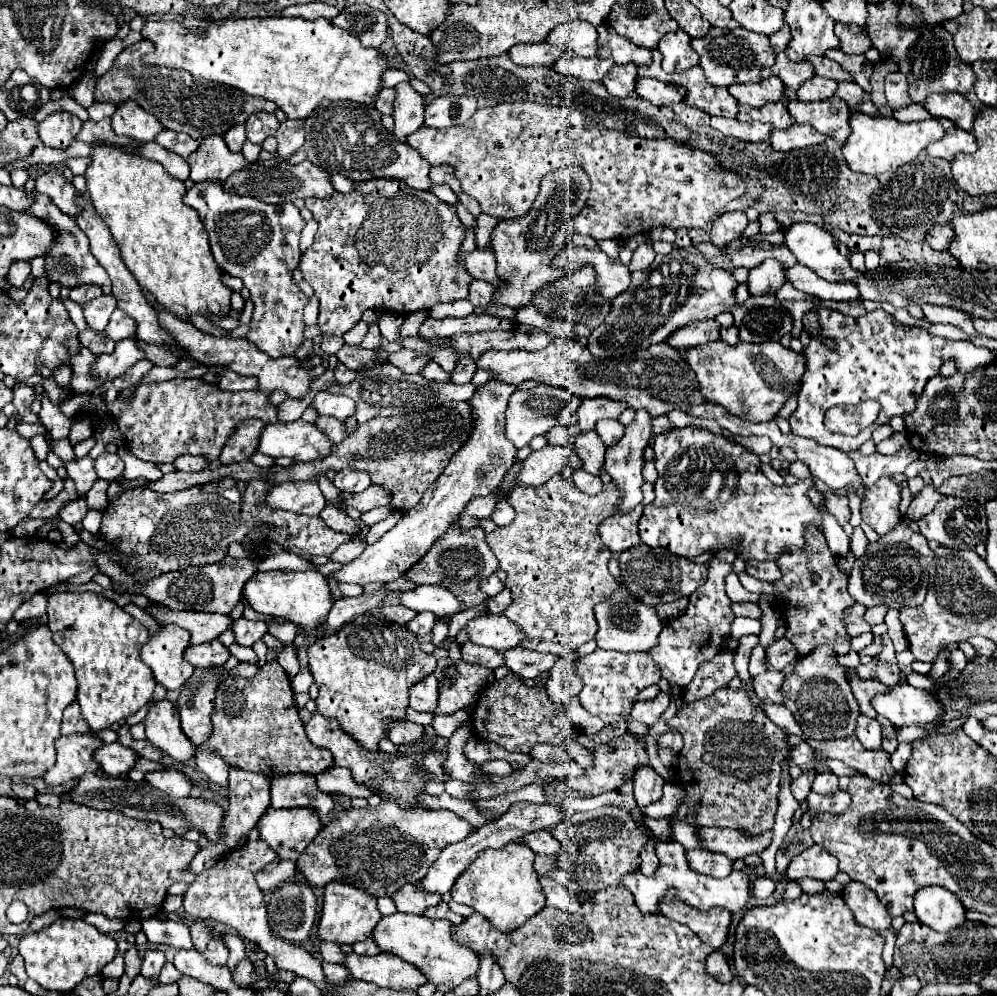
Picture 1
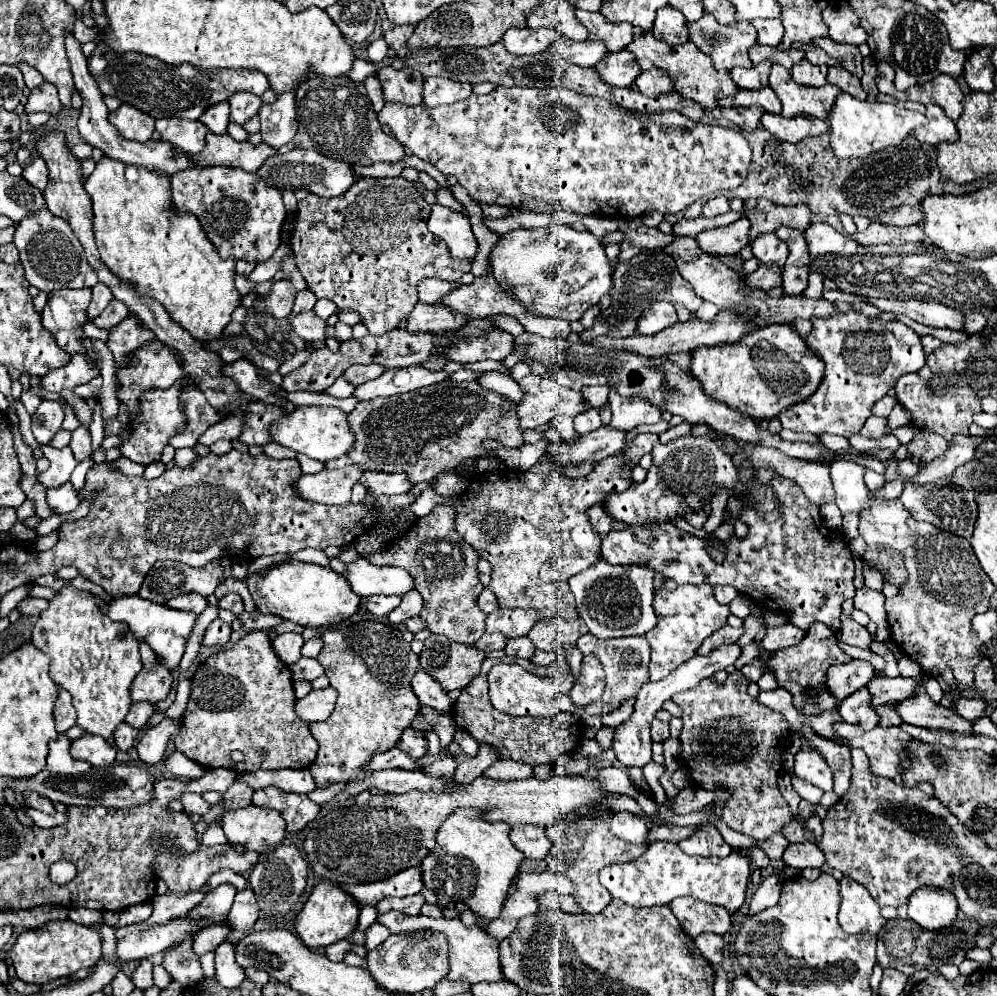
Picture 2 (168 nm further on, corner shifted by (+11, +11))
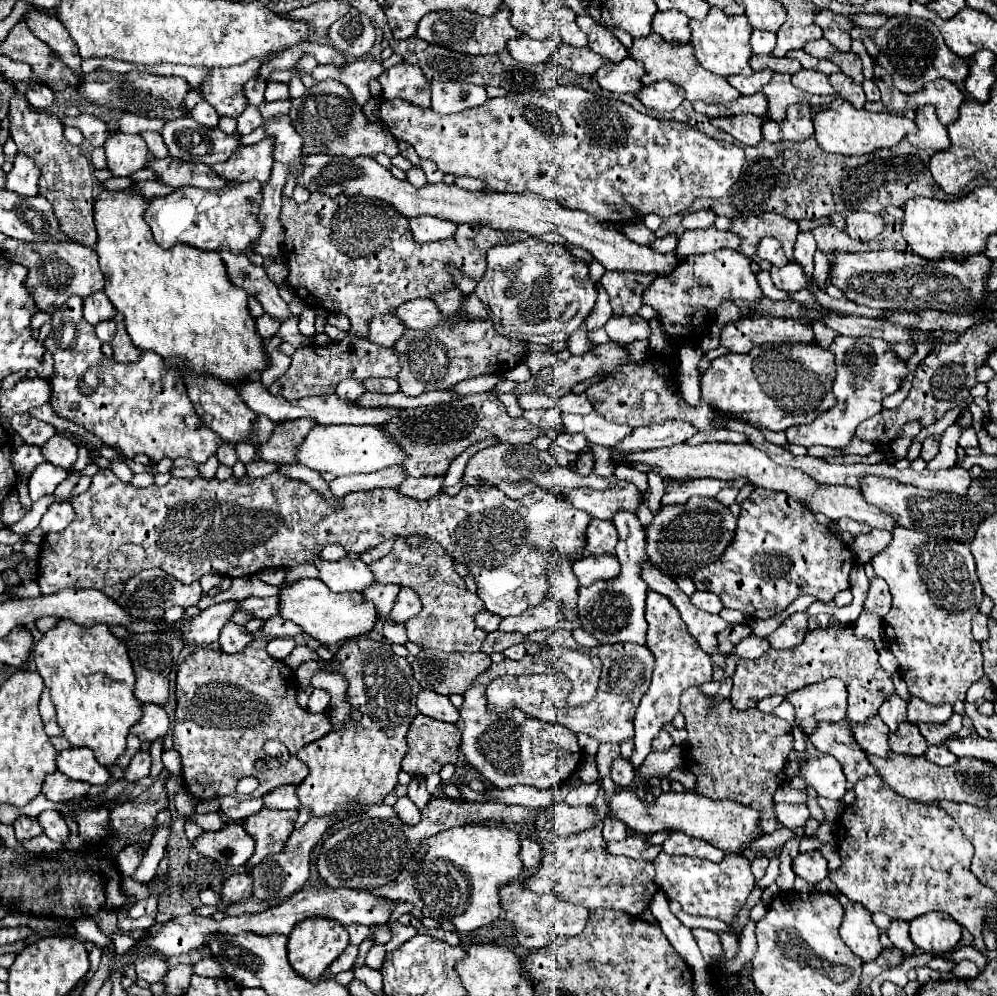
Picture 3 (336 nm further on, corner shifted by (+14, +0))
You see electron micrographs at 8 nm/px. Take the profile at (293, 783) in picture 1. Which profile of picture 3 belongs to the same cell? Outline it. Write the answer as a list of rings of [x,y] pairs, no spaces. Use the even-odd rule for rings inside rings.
[[[262,808],[258,814],[250,816],[244,824],[246,832],[254,836],[254,856],[250,856],[248,868],[256,866],[264,856],[276,854],[284,848],[286,840],[294,830],[296,810],[276,810],[276,808]]]

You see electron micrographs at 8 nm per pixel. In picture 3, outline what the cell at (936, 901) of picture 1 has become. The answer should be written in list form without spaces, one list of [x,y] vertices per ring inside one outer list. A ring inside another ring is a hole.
[[[930,912],[910,922],[910,938],[922,952],[944,956],[954,950],[962,938],[962,928],[942,912]]]

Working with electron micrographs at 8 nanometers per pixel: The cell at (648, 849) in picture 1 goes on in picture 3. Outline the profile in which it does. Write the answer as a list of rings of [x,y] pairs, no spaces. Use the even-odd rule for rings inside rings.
[[[606,818],[602,834],[604,834],[604,840],[624,840],[628,836],[628,830],[616,818]]]

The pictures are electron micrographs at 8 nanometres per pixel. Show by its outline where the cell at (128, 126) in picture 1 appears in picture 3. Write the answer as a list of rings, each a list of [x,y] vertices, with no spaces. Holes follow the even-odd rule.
[[[114,132],[104,144],[106,164],[112,176],[126,178],[146,166],[146,142],[140,134]]]

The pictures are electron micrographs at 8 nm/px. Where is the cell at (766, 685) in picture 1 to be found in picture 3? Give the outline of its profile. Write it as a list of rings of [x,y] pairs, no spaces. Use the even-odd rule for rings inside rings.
[[[842,722],[838,724],[820,724],[814,734],[808,736],[808,740],[820,750],[822,754],[832,754],[840,760],[842,770],[846,774],[846,780],[850,784],[856,784],[864,776],[874,776],[874,766],[868,760],[868,754],[858,746],[854,740],[850,728],[846,728]]]

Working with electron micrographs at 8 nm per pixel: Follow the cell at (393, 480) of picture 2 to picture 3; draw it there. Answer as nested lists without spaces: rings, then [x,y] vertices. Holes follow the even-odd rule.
[[[426,476],[426,478],[406,478],[398,492],[402,496],[410,496],[416,500],[426,500],[430,496],[436,496],[442,490],[442,476]]]

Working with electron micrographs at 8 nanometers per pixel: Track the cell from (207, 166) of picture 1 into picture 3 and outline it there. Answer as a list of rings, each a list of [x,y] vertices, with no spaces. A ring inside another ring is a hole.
[[[268,136],[258,144],[238,148],[230,160],[218,164],[214,170],[230,182],[258,180],[260,184],[266,184],[266,180],[270,180],[270,172],[274,164],[272,150],[274,150],[274,136]]]

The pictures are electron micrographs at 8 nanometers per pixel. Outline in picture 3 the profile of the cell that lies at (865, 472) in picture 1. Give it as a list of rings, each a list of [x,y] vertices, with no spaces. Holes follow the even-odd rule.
[[[756,426],[756,427],[762,431],[764,437],[768,442],[780,446],[785,446],[787,444],[787,438],[785,432],[773,432],[766,428],[762,428],[762,426]]]

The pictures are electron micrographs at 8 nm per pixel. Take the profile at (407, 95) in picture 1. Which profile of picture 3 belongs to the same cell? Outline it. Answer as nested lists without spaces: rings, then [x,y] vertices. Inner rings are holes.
[[[400,62],[380,74],[382,94],[386,100],[402,98],[422,108],[430,106],[430,82],[424,78],[422,70],[414,64]]]

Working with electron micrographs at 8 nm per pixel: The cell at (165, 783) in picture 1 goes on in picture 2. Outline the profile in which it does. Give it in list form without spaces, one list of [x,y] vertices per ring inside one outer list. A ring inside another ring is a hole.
[[[185,793],[179,797],[179,801],[185,807],[185,813],[197,813],[197,815],[205,815],[209,811],[209,803],[201,799],[201,795],[193,795],[193,793]]]

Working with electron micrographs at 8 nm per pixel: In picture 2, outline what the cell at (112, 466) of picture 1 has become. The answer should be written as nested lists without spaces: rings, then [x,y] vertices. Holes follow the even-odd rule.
[[[77,427],[71,435],[71,443],[69,443],[73,455],[77,461],[85,461],[91,455],[91,433],[87,427]]]

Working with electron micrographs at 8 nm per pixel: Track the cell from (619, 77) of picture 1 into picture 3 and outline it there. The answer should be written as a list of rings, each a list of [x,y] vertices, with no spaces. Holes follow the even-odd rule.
[[[624,58],[622,62],[606,62],[598,72],[596,78],[602,88],[610,92],[632,92],[636,94],[638,88],[642,88],[642,64],[638,64],[634,58]]]

